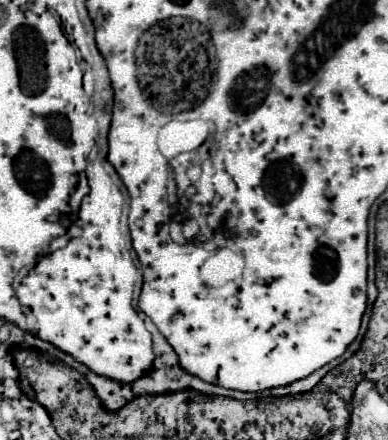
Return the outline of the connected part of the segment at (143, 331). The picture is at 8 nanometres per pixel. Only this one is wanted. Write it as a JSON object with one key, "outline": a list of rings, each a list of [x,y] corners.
{"outline":[[[123,184],[119,216],[105,216],[103,232],[83,232],[65,248],[43,256],[27,276],[27,292],[19,292],[19,300],[35,304],[41,340],[71,354],[95,374],[117,382],[143,376],[155,358],[151,330],[145,324],[150,318],[137,308],[143,274],[132,250],[129,210],[130,198]]]}

